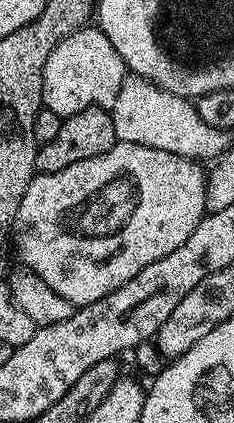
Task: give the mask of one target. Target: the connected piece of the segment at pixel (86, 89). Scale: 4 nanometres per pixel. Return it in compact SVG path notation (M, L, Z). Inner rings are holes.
M98 27L77 29L61 39L61 43L53 47L49 59L45 59L43 104L61 118L77 115L77 111L85 111L85 107L94 105L110 110L128 75L127 64Z

